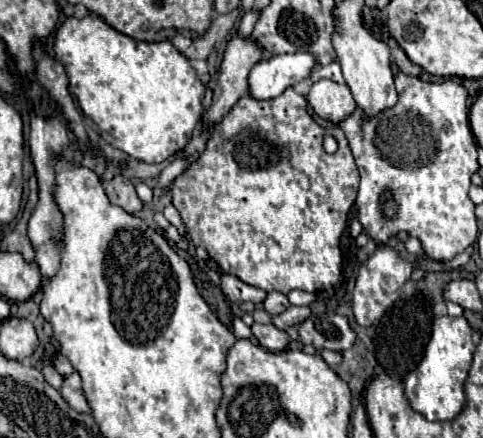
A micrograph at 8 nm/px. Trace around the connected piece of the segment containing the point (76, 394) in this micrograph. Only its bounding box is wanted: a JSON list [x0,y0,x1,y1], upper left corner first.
[62,372,90,412]

